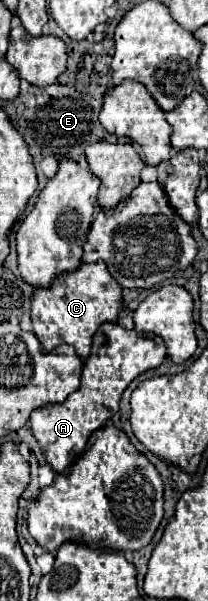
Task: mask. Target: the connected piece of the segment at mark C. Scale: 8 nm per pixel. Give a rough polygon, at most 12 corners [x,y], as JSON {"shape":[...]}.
{"shape":[[105,262],[35,288],[33,332],[45,352],[67,342],[89,356],[115,322],[121,286]]}

